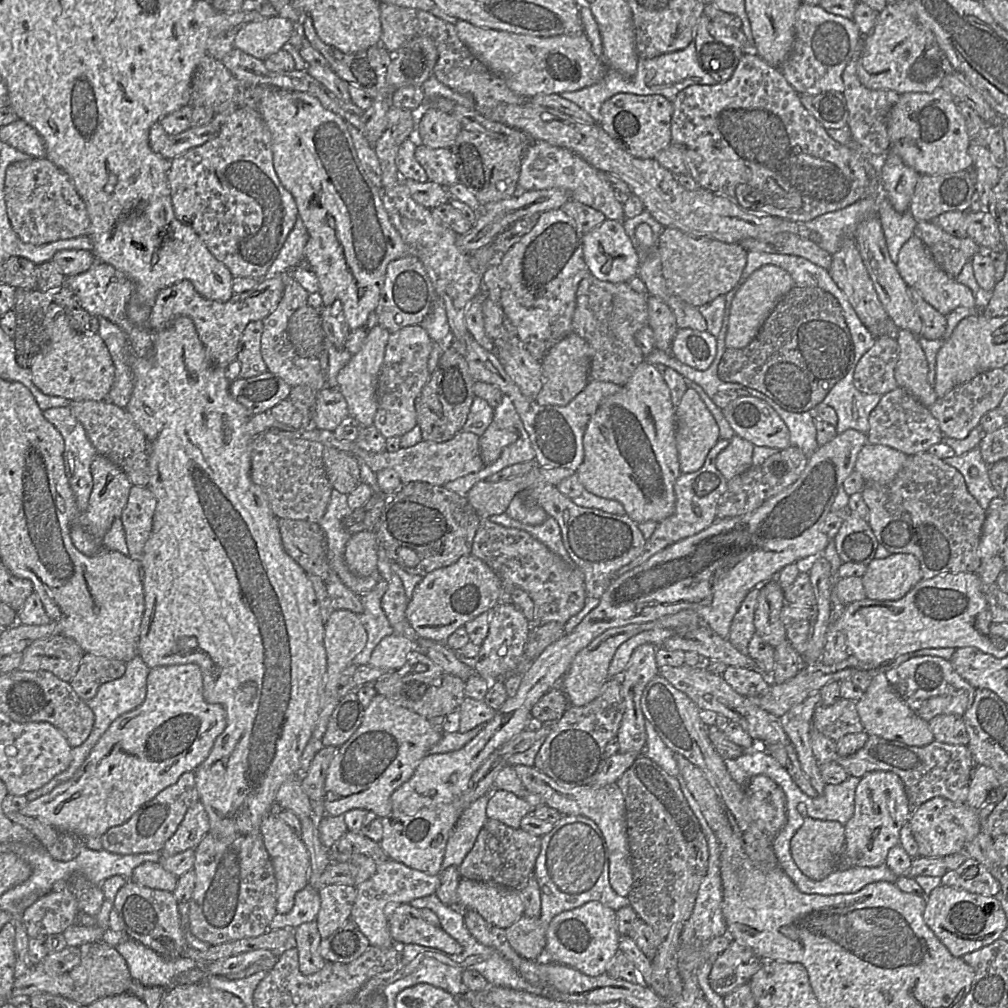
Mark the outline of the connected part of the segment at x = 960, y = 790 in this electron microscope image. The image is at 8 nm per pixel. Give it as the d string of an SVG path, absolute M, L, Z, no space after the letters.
M868 735L864 746L847 757L838 756L835 760L849 776L862 778L874 771L892 772L902 781L911 814L923 803L941 797L955 803L965 803L975 768L967 746L949 745L934 740L923 747L909 746L902 742L886 740Z

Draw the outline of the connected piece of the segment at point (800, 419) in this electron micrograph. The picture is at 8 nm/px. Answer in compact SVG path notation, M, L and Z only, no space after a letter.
M769 399L768 404L776 411L789 430L790 445L810 456L818 448L816 442L815 418L812 410L795 413L782 409Z

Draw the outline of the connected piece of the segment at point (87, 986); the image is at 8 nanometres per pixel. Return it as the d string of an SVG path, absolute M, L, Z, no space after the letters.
M104 941L79 946L80 963L68 973L73 980L74 990L67 998L85 1007L96 1000L128 992L136 983L129 972L128 965L117 949Z

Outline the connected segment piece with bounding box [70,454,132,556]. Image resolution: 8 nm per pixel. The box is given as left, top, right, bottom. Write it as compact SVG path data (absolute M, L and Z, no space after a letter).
M98 454L91 463L93 487L85 511L76 517L70 531L75 547L86 556L93 556L103 548L102 538L112 525L120 518L125 508L132 487L124 471L108 458Z

